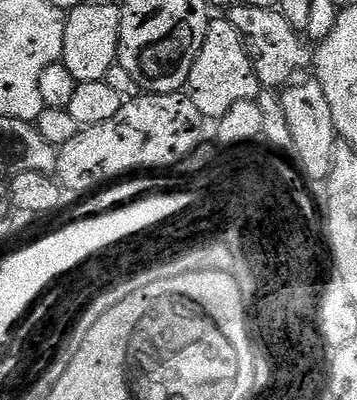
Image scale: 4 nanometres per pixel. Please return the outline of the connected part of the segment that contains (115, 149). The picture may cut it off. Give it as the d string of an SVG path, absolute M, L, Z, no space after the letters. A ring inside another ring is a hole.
M173 91L167 95L151 95L140 93L134 99L127 99L122 104L120 113L104 125L92 125L78 130L76 137L68 141L58 152L58 170L56 178L67 192L82 195L85 191L94 191L101 183L110 183L129 171L142 171L145 167L174 167L181 164L188 153L192 153L204 142L202 135L208 127L208 120L196 109L189 94Z

